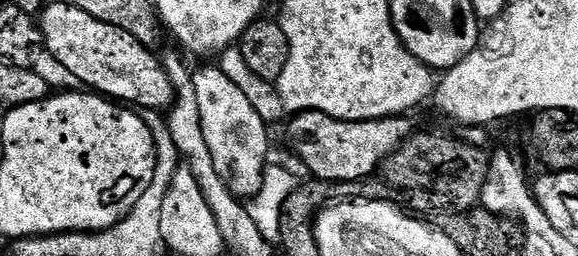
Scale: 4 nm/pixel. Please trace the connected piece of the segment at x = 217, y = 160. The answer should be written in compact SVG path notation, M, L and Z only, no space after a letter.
M217 65L203 67L193 75L197 103L201 109L201 129L205 129L205 142L209 145L209 153L213 153L213 165L217 173L234 195L252 197L262 187L264 171L268 167L267 131L268 124L249 105L249 97L225 77L225 73Z

